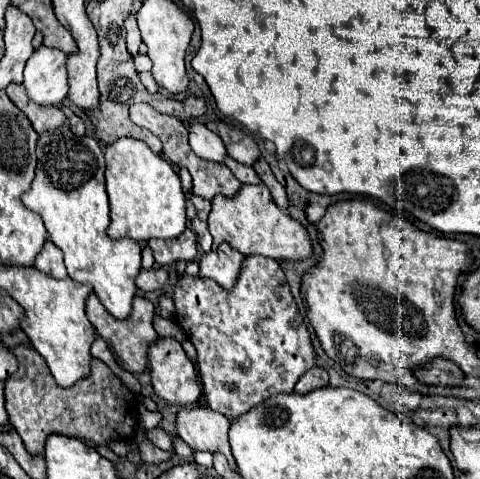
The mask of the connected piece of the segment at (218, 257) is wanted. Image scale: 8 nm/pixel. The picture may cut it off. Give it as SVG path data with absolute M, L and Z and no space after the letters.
M220 244L216 252L204 254L202 260L198 262L200 276L216 280L224 290L232 290L236 286L242 264L244 264L244 256L228 244Z

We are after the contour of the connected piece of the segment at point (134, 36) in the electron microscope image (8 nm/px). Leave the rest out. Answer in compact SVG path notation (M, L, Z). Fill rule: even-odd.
M130 14L124 22L124 28L126 29L126 45L128 52L132 56L138 56L140 44L142 44L142 36L140 36L140 30L138 30L138 24L136 24L136 14Z

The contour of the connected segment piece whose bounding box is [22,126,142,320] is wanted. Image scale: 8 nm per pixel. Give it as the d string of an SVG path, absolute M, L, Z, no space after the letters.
M64 126L38 138L36 156L36 180L30 192L22 196L24 206L44 220L50 240L64 252L68 276L78 284L90 284L114 318L128 320L132 300L138 294L136 278L142 270L142 248L134 240L112 240L106 234L110 204L104 184L104 152L98 140L76 136Z

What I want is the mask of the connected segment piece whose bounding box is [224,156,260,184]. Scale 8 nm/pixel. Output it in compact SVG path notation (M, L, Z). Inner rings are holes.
M230 156L224 160L224 164L232 170L232 174L242 182L242 184L260 184L260 178L256 174L256 170L252 166L244 166L244 164L238 164L236 160L232 160Z

